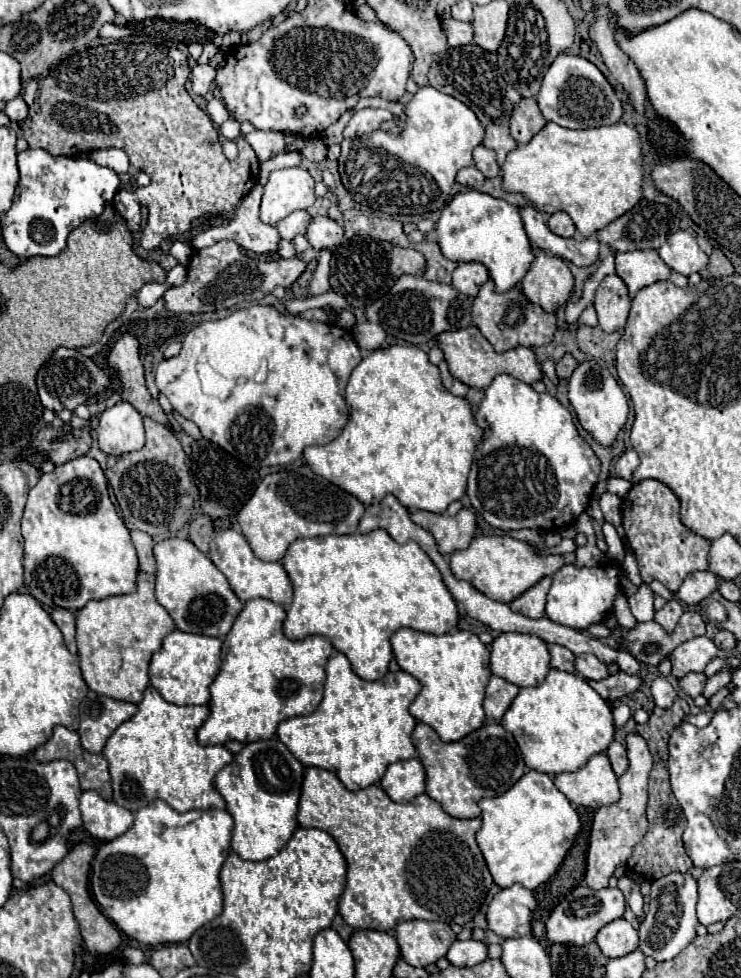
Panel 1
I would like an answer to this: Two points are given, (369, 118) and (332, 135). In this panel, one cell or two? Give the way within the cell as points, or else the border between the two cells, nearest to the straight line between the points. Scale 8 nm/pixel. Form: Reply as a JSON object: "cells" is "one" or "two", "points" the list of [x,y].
{"cells":"two","points":[[344,139],[343,130],[345,126],[349,124],[349,120],[351,120],[351,118],[355,115],[355,112]]}

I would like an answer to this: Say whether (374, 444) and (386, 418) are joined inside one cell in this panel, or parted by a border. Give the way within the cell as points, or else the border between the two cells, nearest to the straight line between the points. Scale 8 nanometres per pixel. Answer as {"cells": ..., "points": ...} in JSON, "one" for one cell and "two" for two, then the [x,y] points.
{"cells":"one","points":[[375,440]]}

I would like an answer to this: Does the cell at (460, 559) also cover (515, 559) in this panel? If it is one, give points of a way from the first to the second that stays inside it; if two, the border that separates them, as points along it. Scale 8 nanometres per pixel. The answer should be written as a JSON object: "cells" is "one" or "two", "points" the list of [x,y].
{"cells":"one","points":[[487,545]]}

